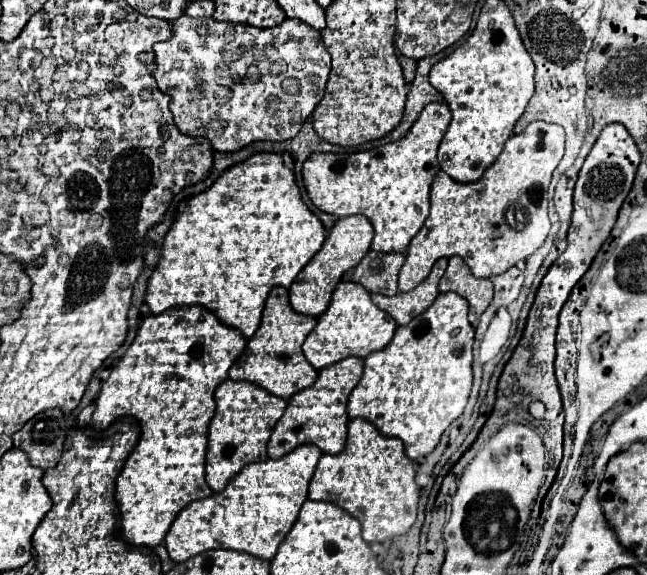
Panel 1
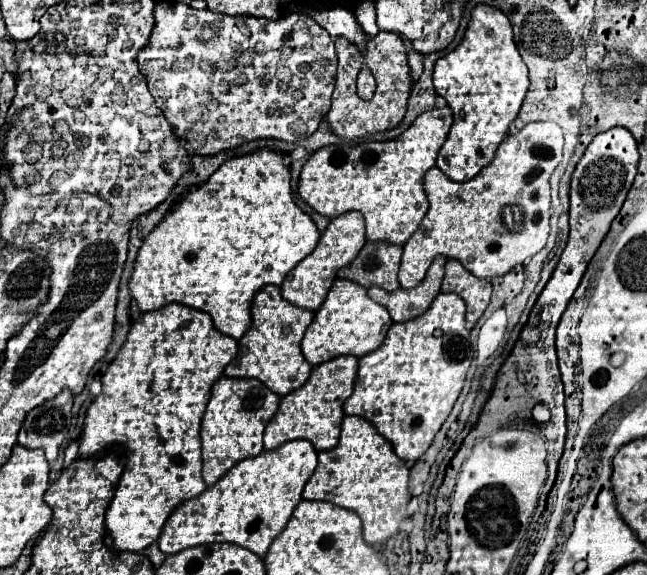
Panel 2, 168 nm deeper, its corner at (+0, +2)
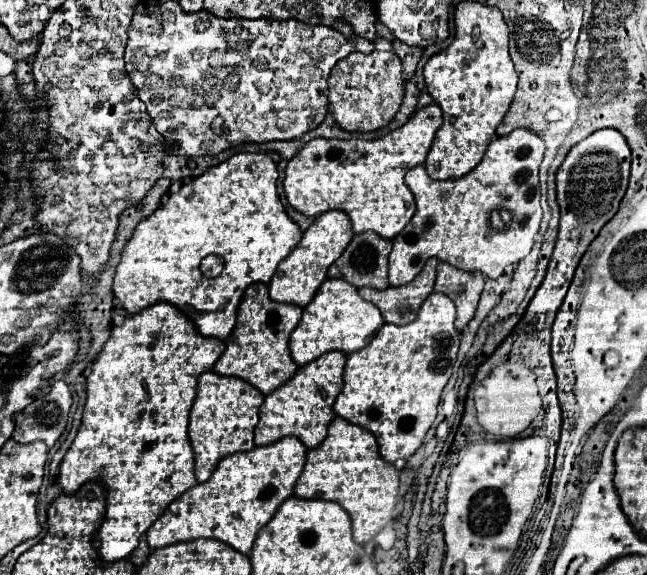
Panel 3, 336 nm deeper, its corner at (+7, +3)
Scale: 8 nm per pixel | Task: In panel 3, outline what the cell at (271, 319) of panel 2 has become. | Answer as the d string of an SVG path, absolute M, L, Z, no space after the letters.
M250 284L238 306L236 326L226 340L226 350L214 364L214 372L220 376L242 378L262 394L270 394L298 370L288 352L288 336L298 326L300 316L302 308L270 300L266 284Z

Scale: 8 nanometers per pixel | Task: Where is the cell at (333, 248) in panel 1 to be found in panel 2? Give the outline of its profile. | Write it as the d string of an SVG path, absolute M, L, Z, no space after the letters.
M349 211L349 213L343 213L343 215L335 217L335 219L331 219L331 223L325 229L325 233L321 235L315 251L311 255L307 255L285 277L285 281L281 283L283 297L289 303L297 305L297 307L303 307L303 309L309 309L309 311L317 311L319 305L325 301L327 291L331 289L337 271L341 267L349 265L353 261L353 257L357 257L357 253L363 249L365 243L367 243L367 239L365 239L365 221L363 221L363 215L361 213Z

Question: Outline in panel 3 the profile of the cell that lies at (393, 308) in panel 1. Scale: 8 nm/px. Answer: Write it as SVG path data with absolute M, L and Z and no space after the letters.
M430 258L424 270L406 286L390 286L386 290L374 290L370 286L360 288L360 296L372 304L376 304L388 324L410 324L422 306L422 302L432 294L434 280L436 280L436 266L438 260Z

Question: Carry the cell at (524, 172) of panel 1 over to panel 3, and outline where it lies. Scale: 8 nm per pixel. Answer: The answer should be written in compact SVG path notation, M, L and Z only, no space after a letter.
M516 128L508 136L498 136L490 142L482 162L466 176L434 182L428 178L424 166L410 168L404 176L406 186L416 198L416 216L406 224L406 228L392 240L394 248L390 252L390 286L404 286L420 274L428 258L438 258L452 264L454 268L466 272L482 272L488 278L498 278L508 266L518 264L534 246L534 236L540 228L542 208L540 208L540 186L538 186L538 166L542 162L546 144L540 136L534 136L526 128Z

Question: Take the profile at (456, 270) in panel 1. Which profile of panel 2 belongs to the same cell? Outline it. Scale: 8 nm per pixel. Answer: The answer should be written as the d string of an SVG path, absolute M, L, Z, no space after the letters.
M449 259L445 265L445 277L441 291L453 291L465 299L467 305L467 325L473 327L491 301L493 285L485 279L471 275L457 259Z

